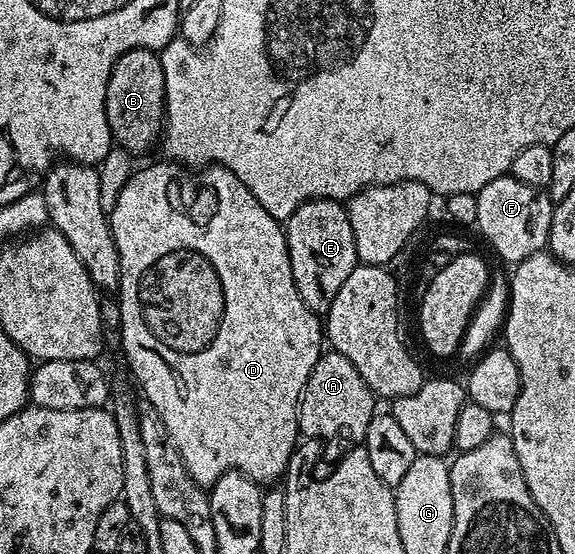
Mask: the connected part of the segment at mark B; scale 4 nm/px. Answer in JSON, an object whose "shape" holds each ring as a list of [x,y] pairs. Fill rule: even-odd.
{"shape":[[[145,47],[131,49],[115,61],[107,81],[105,112],[114,140],[130,153],[145,151],[163,135],[165,121],[165,74],[160,54]]]}

